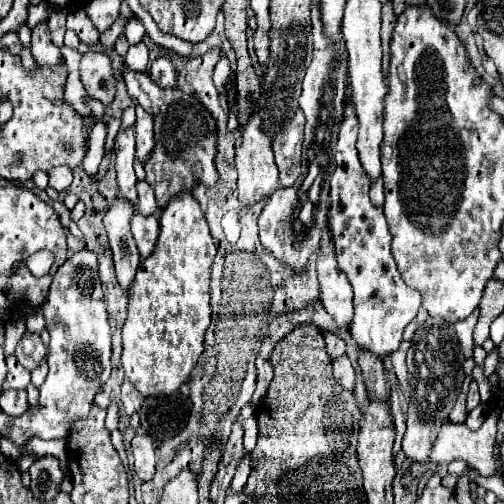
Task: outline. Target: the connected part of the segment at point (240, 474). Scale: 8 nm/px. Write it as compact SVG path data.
M245 452L245 456L243 456L241 462L239 462L239 470L237 470L237 474L235 474L233 482L231 482L231 490L233 490L235 494L239 494L241 488L245 486L247 478L249 478L249 452Z

